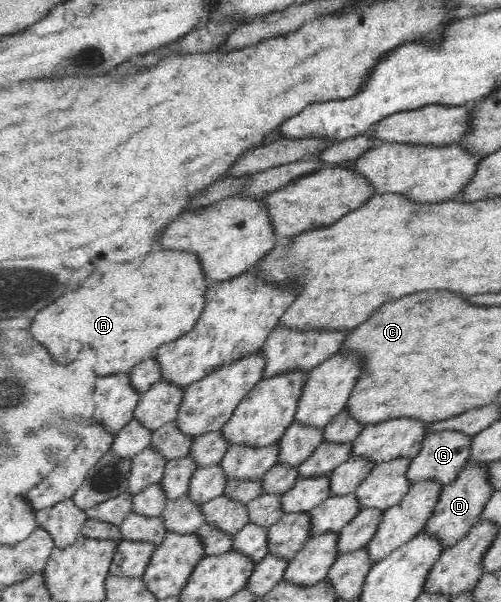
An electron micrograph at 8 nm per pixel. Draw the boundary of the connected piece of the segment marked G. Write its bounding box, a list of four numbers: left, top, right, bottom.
[407,431,472,485]

